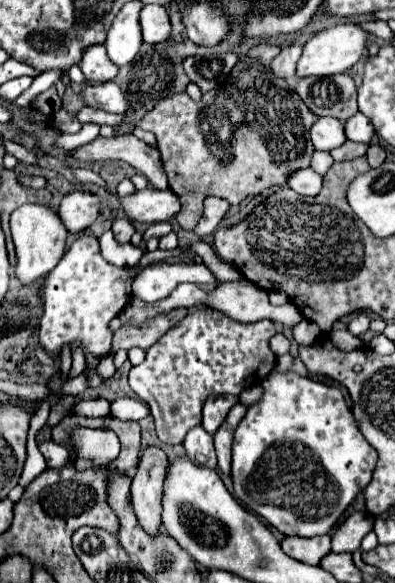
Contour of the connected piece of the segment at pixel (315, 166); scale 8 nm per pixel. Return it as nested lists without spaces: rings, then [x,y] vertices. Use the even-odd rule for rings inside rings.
[[[315,151],[313,153],[313,159],[311,159],[311,169],[313,171],[317,171],[319,175],[323,175],[331,165],[333,165],[333,161],[331,161],[329,153],[323,153],[323,151]]]

